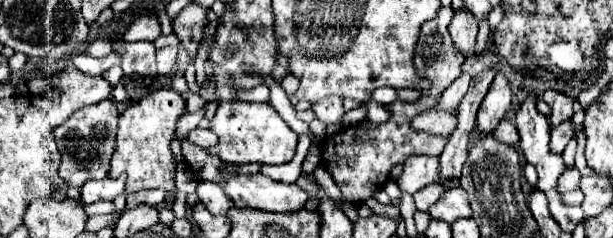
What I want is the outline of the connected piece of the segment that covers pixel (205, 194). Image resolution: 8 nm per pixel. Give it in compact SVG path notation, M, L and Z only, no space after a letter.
M198 181L198 199L200 203L204 203L212 215L226 215L228 209L234 205L230 201L230 197L226 197L226 193L222 193L220 185L212 183L212 181Z

